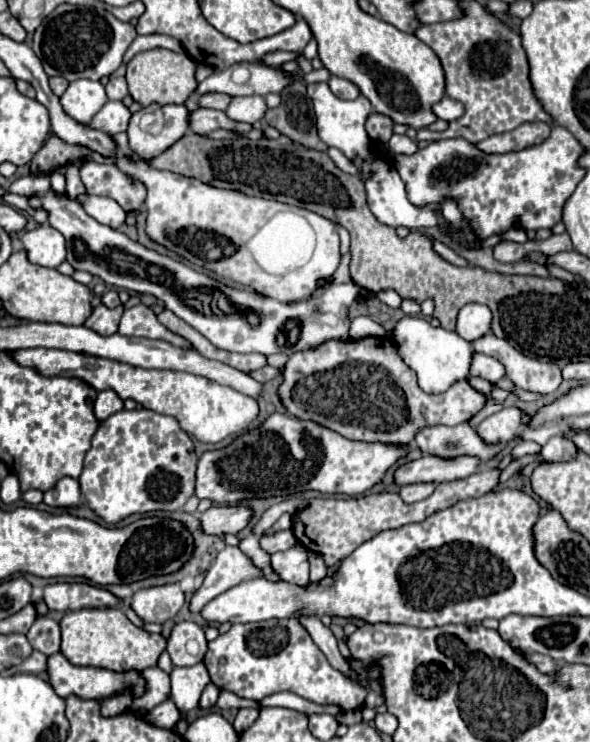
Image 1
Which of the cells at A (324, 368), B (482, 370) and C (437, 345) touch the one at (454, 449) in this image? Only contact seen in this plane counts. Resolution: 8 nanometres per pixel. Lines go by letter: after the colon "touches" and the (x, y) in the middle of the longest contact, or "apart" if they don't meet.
A: touches (436, 425)
B: apart
C: apart

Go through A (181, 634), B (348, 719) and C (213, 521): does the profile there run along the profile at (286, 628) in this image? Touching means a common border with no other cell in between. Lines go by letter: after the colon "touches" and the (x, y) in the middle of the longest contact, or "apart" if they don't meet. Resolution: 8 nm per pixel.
A: touches (206, 650)
B: touches (351, 709)
C: apart

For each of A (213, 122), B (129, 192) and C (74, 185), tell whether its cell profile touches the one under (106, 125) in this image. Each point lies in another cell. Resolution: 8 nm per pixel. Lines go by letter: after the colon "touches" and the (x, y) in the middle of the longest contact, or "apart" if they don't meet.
A: apart
B: apart
C: apart

